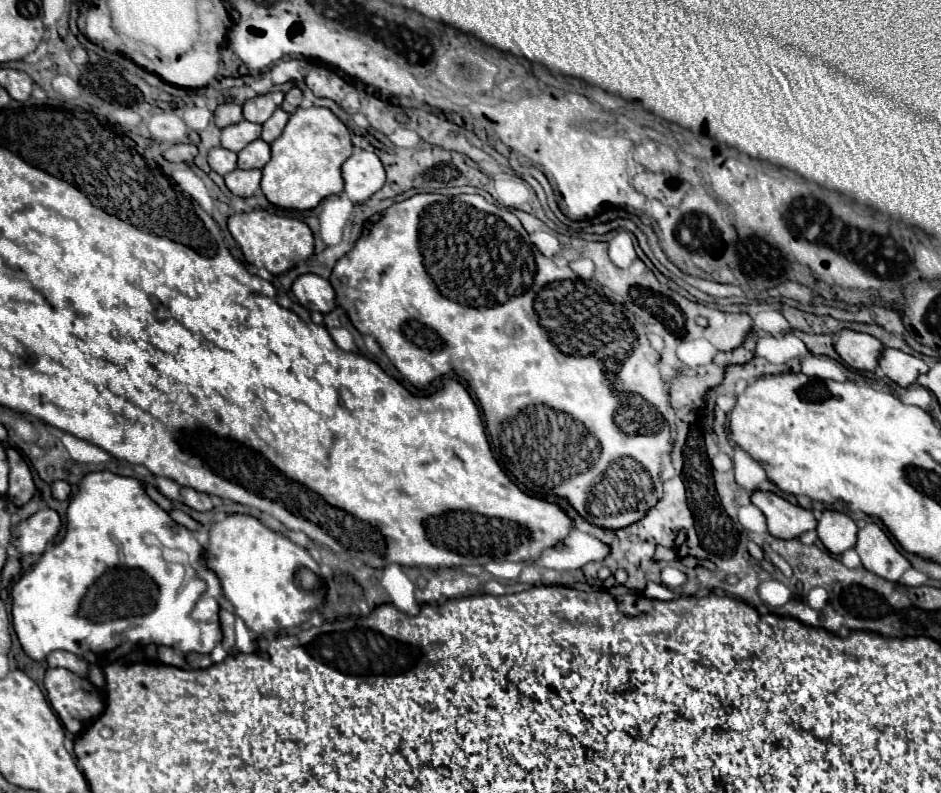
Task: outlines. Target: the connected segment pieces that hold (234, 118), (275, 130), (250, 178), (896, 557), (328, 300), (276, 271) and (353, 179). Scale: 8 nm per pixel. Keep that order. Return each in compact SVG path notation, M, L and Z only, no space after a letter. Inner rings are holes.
M222 103L216 107L214 111L214 123L224 129L224 127L230 127L234 123L240 123L244 117L242 117L242 107L236 105L236 103Z
M278 107L278 109L274 111L274 115L262 125L262 139L264 139L266 143L272 143L274 139L278 139L278 137L282 135L286 123L288 123L288 113L284 113L284 111Z
M234 169L230 171L226 177L226 187L238 195L238 197L252 197L260 193L260 179L262 179L262 171L260 169Z
M868 523L858 531L858 543L854 549L870 573L888 581L900 581L904 571L912 567L910 561L890 541L888 533L876 523Z
M300 275L292 283L292 293L298 303L310 311L328 313L336 307L332 285L318 275Z
M254 209L250 213L236 213L228 219L228 231L240 245L244 259L256 267L268 269L272 275L280 275L292 269L298 261L312 255L314 237L304 221L285 217L264 209Z
M354 149L354 153L342 165L344 193L352 203L364 203L370 199L386 181L386 173L380 159L364 149Z

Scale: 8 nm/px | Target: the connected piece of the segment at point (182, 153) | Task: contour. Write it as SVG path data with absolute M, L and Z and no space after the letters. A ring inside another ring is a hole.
M170 145L164 151L164 157L172 163L192 163L192 159L198 155L196 145Z

